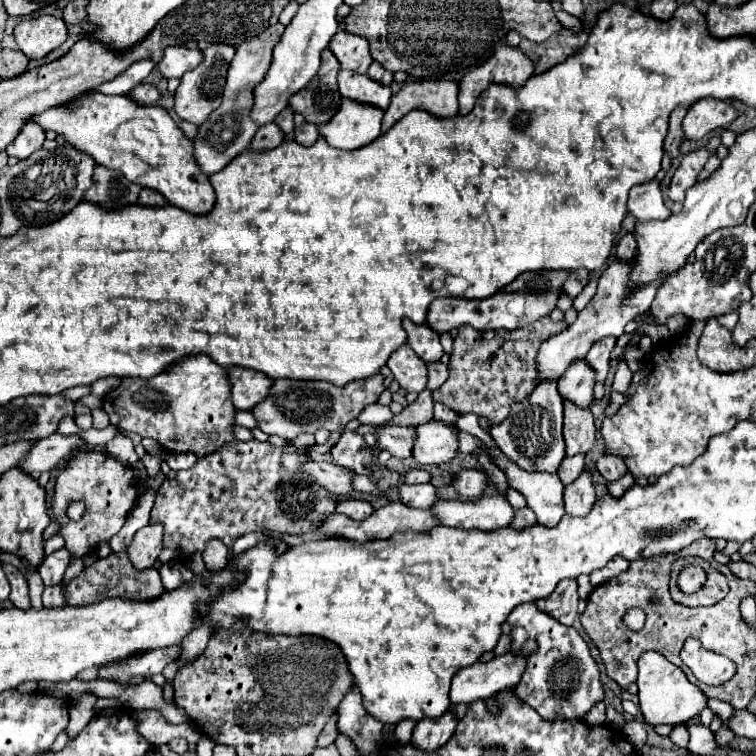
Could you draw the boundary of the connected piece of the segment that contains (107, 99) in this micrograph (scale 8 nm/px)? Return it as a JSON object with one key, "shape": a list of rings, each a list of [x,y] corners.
{"shape":[[[90,92],[32,116],[32,122],[42,126],[46,132],[54,130],[74,148],[90,154],[96,164],[120,172],[134,184],[162,192],[168,204],[192,214],[206,214],[214,206],[214,190],[194,160],[192,140],[180,132],[162,106],[140,106],[128,96]]]}

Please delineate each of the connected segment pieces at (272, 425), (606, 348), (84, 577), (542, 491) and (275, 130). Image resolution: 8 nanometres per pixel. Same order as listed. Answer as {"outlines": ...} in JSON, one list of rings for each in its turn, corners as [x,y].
{"outlines":[[[[374,374],[366,380],[354,380],[346,386],[334,386],[330,382],[308,382],[308,380],[274,380],[268,396],[256,404],[250,412],[254,414],[258,428],[266,434],[276,434],[284,440],[292,440],[304,432],[324,430],[342,430],[350,420],[354,420],[360,410],[378,400],[384,390],[384,376]]],[[[602,338],[598,340],[590,352],[586,354],[586,360],[588,364],[596,370],[598,374],[598,388],[594,388],[594,398],[602,398],[604,396],[604,380],[606,380],[606,374],[608,374],[608,360],[610,360],[610,352],[612,348],[616,346],[616,340],[614,338]]],[[[110,554],[108,558],[96,560],[90,568],[84,568],[82,574],[68,584],[64,584],[68,594],[68,604],[90,604],[104,598],[134,598],[134,600],[148,600],[154,596],[160,596],[164,592],[164,586],[160,582],[160,574],[156,568],[138,570],[132,566],[126,554]]],[[[490,446],[484,448],[492,454],[496,464],[506,472],[510,488],[516,488],[526,496],[528,506],[536,512],[538,522],[546,526],[558,524],[558,520],[564,514],[564,484],[560,476],[548,472],[524,472],[506,456],[502,456],[500,450],[492,450]]],[[[266,124],[258,128],[258,132],[252,138],[250,148],[252,150],[270,150],[274,146],[280,146],[284,142],[284,132],[276,124]]]]}

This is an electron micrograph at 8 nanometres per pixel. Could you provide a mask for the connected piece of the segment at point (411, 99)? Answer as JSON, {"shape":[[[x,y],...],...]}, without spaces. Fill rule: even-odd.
{"shape":[[[410,80],[394,96],[384,112],[382,132],[394,126],[410,110],[426,110],[440,118],[458,114],[458,82],[454,80]]]}

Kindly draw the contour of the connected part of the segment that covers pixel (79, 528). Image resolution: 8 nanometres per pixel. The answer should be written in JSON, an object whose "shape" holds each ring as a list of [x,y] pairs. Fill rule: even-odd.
{"shape":[[[78,452],[58,474],[54,486],[54,498],[52,498],[54,518],[60,522],[58,534],[66,542],[64,548],[76,558],[82,558],[90,554],[98,544],[110,542],[110,538],[124,526],[136,500],[138,500],[138,492],[130,466],[124,466],[116,462],[112,456],[106,456],[102,452],[98,454]],[[74,502],[82,502],[86,506],[86,512],[82,514],[80,520],[72,520],[66,514],[68,506]]]}

